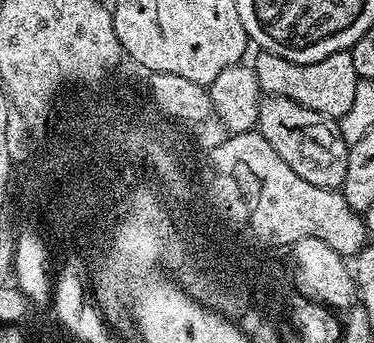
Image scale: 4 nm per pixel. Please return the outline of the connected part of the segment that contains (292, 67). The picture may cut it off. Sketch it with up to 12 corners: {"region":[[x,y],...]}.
{"region":[[348,50],[310,64],[258,51],[265,96],[326,118],[351,110],[358,79]]}

